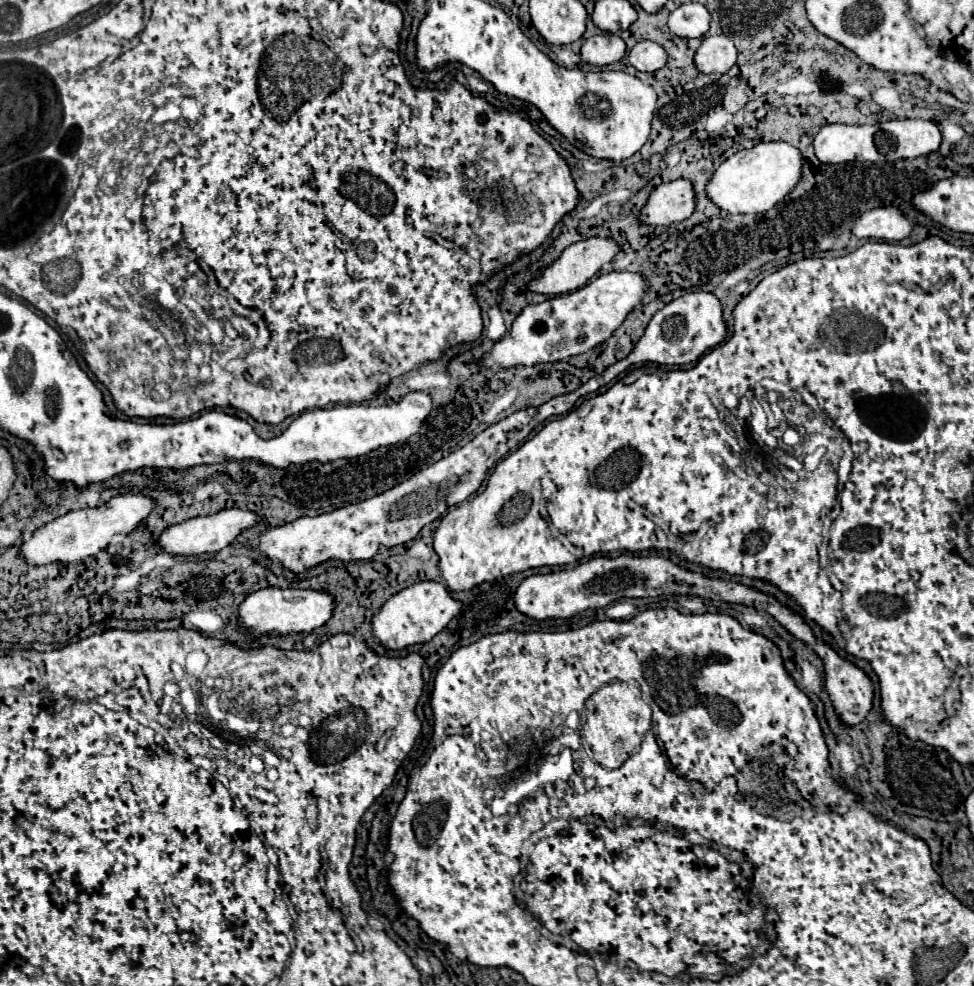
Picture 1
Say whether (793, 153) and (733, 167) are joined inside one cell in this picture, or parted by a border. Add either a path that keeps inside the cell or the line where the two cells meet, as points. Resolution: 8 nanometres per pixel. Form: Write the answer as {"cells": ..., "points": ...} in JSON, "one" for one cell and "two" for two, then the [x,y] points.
{"cells":"one","points":[[765,172]]}

